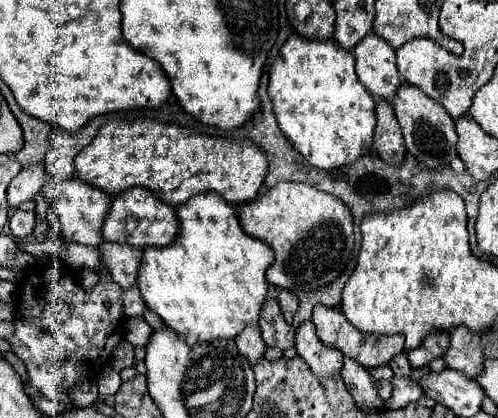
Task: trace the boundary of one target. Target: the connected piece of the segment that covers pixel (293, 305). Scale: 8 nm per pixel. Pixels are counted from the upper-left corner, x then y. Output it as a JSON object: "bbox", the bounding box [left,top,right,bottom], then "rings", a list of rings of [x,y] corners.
{"bbox":[277,290,299,320],"rings":[[[279,290],[277,302],[279,302],[279,306],[281,306],[283,316],[285,316],[287,320],[291,320],[291,318],[293,318],[293,314],[295,314],[295,310],[299,308],[299,302],[297,302],[295,294],[293,294],[293,292],[289,292],[289,290]]]}

